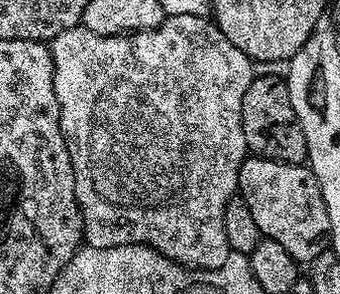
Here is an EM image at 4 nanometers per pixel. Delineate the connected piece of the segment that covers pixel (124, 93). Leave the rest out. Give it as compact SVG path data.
M166 16L158 29L138 29L116 37L95 35L90 29L68 29L51 42L55 95L61 108L61 130L71 155L75 175L75 199L83 215L84 244L88 247L119 247L120 245L149 245L176 265L198 271L216 271L230 255L227 231L223 228L223 215L227 203L237 193L239 167L245 162L247 146L243 135L243 95L254 79L253 64L208 16Z

